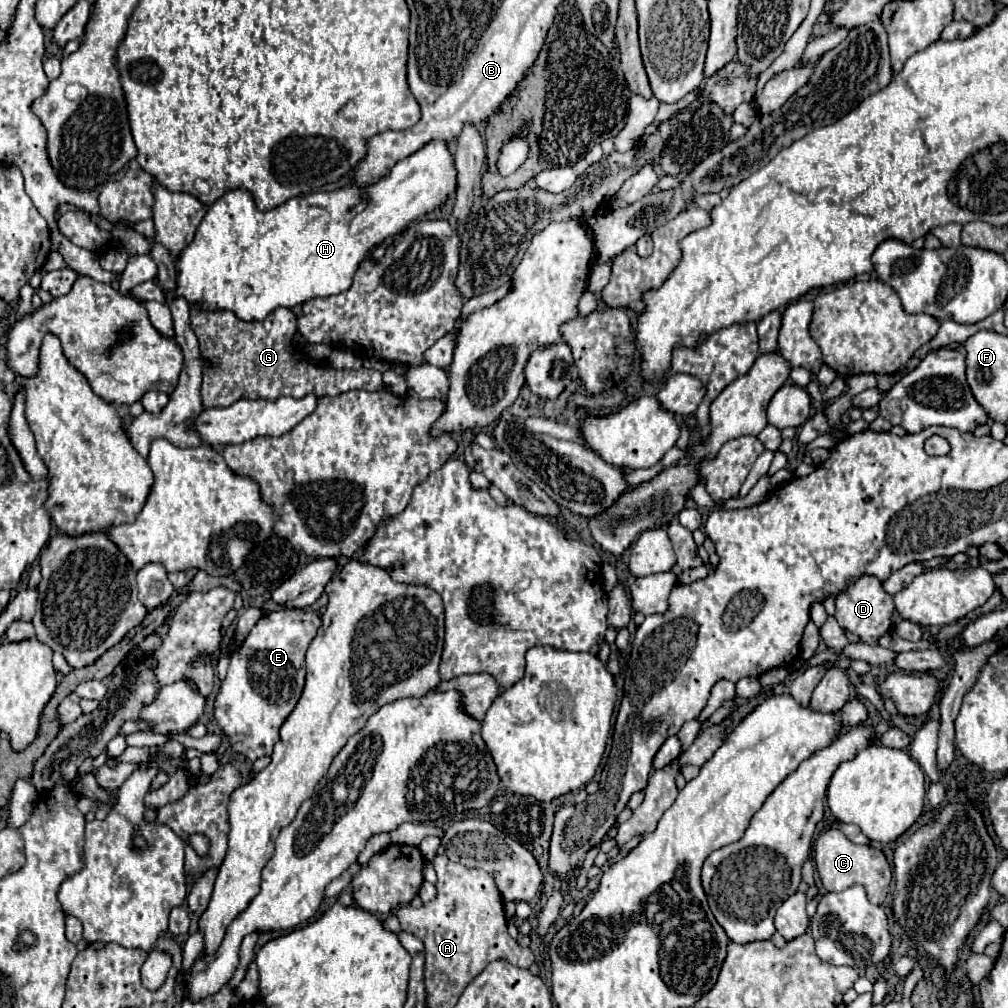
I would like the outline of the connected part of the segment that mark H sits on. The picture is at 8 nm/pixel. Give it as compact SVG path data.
M430 142L428 146L424 146L422 150L418 150L416 154L400 160L390 176L382 178L378 184L374 186L368 186L366 190L358 190L354 186L348 186L348 188L340 188L336 192L316 192L316 194L308 194L308 196L296 196L296 198L290 198L288 202L284 202L282 206L276 206L268 212L262 212L256 208L256 202L254 202L254 196L248 192L248 190L230 190L228 194L224 194L222 198L218 198L206 212L202 224L198 226L196 230L196 238L180 252L180 256L176 258L176 288L174 290L164 290L164 296L166 300L174 300L174 298L184 298L188 304L194 304L194 306L200 306L204 312L214 312L214 310L230 310L236 314L236 318L244 320L244 322L252 322L252 320L264 320L272 310L276 308L296 308L298 304L304 304L312 298L318 298L318 296L334 296L334 294L340 294L344 290L350 288L352 284L352 276L360 264L360 260L368 254L368 250L372 250L374 246L378 246L378 242L384 242L386 238L394 238L398 232L402 232L412 220L424 216L426 212L434 210L436 206L440 206L448 194L452 194L456 190L456 168L454 168L454 160L452 160L452 154L448 150L448 146L444 142Z

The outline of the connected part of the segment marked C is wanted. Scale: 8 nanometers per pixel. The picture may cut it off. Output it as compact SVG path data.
M832 828L824 832L816 844L814 844L814 862L822 880L822 886L828 892L842 892L854 884L860 884L866 888L868 900L872 904L882 904L886 900L890 882L892 882L892 868L882 854L882 850L876 850L872 846L858 846L850 842L838 828Z

